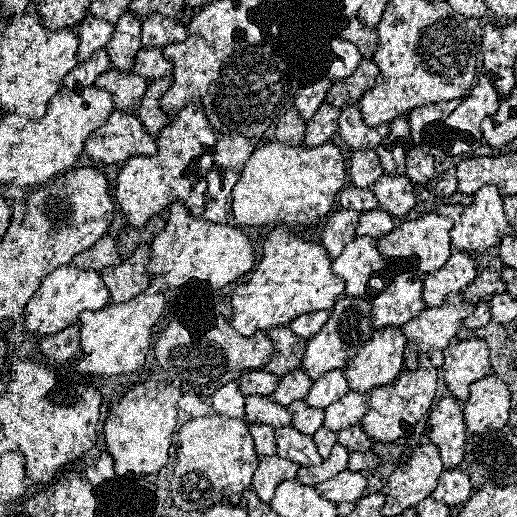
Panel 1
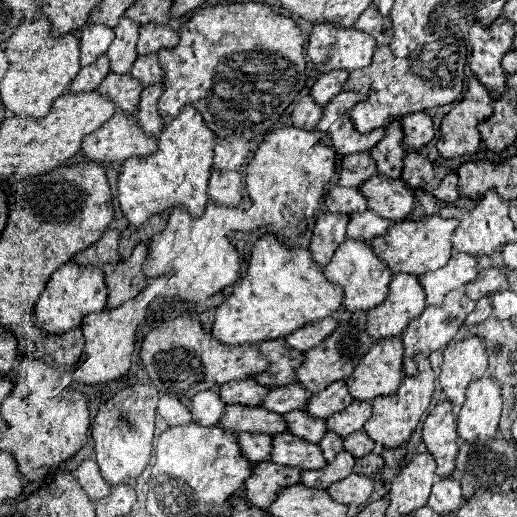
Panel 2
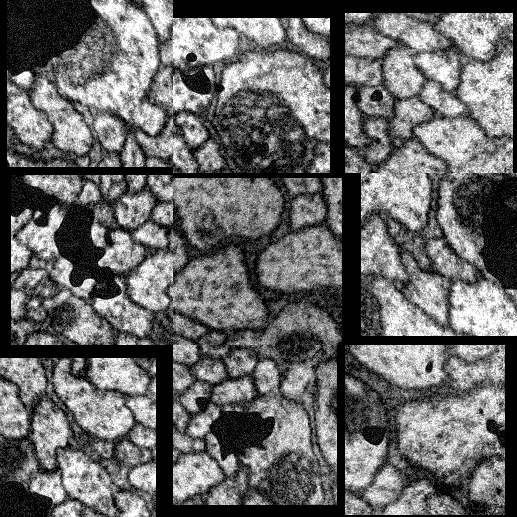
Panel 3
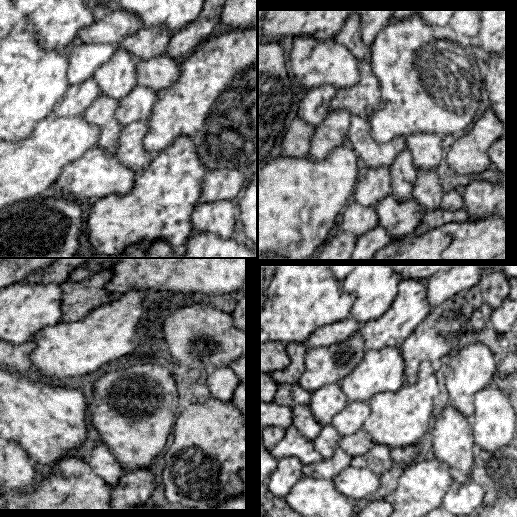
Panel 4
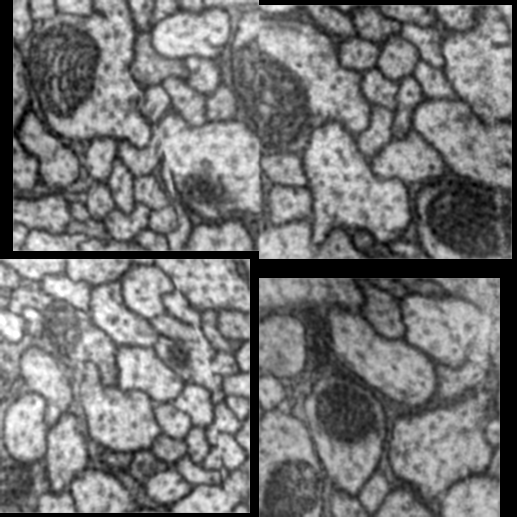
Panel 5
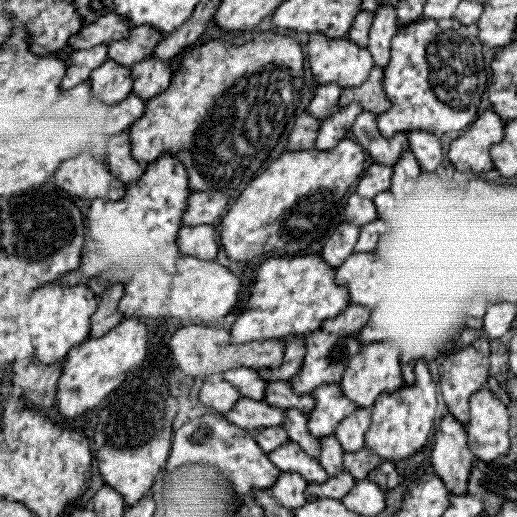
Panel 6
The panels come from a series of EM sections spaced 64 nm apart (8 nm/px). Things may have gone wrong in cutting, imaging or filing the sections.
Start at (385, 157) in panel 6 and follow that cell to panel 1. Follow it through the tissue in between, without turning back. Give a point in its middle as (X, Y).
(358, 137)

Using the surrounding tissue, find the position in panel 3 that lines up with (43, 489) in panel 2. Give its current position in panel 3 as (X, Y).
(444, 488)

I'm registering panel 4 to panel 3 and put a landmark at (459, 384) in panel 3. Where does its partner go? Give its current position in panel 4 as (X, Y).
(25, 361)

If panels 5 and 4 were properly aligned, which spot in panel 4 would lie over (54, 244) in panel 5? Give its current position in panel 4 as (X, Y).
(475, 238)

